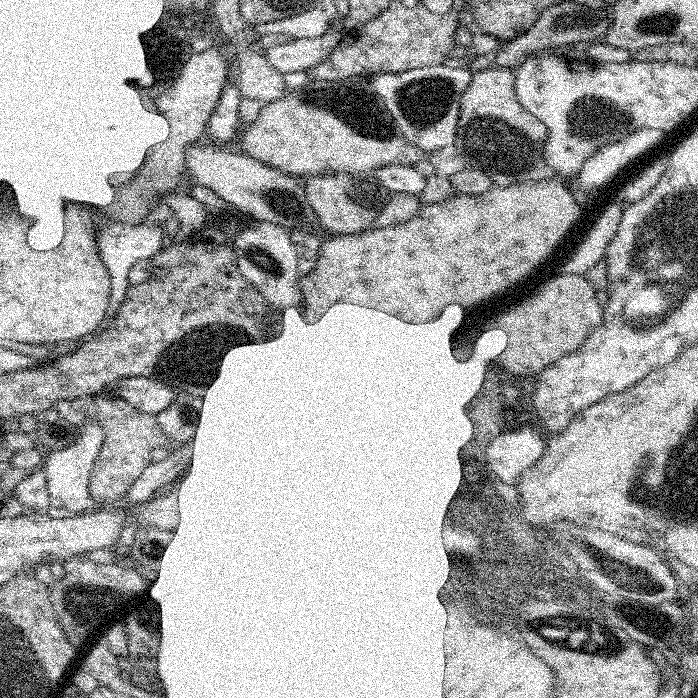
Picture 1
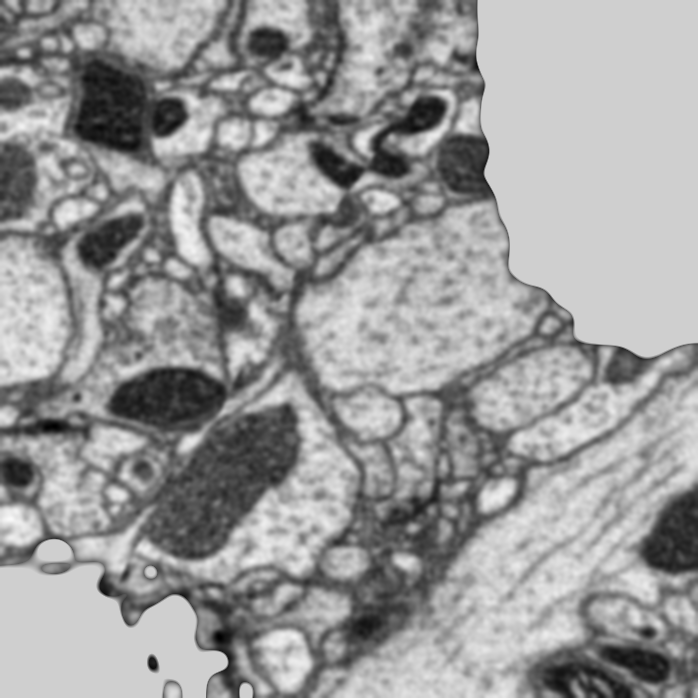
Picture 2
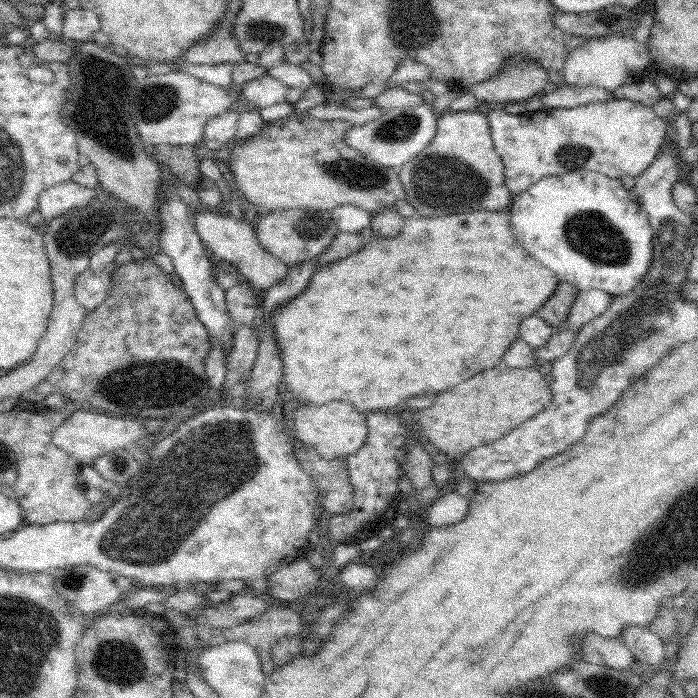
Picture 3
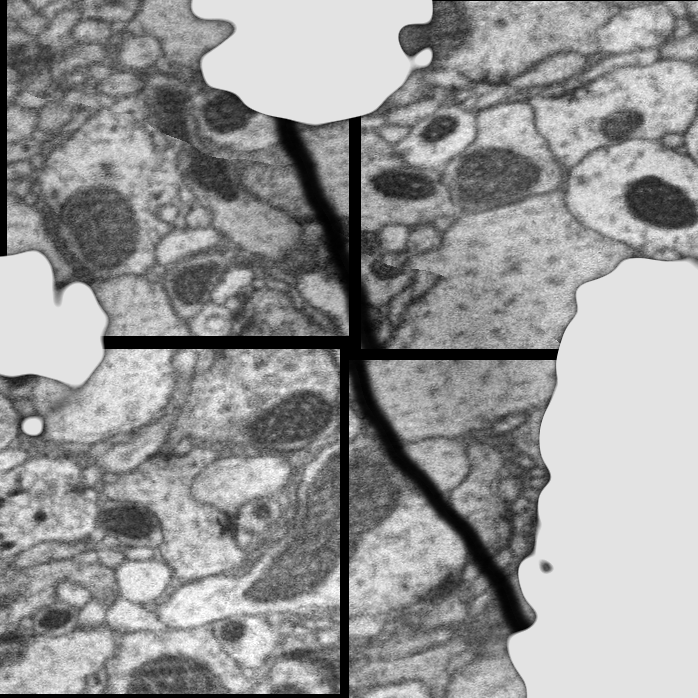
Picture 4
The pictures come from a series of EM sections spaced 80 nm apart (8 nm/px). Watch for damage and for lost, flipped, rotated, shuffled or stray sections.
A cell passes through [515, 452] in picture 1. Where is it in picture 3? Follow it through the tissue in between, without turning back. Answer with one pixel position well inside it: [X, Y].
[447, 510]

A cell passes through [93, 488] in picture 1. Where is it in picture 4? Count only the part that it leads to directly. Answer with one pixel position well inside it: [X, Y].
[198, 540]

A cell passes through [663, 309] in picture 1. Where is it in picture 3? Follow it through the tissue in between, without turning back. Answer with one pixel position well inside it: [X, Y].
[636, 332]

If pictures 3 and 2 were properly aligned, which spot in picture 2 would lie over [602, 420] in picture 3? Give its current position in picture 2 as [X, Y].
[641, 394]

